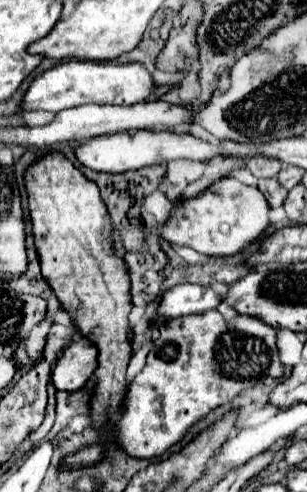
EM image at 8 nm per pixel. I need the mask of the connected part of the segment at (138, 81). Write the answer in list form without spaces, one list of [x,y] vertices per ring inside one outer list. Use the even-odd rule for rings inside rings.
[[[67,60],[59,62],[57,66],[49,68],[45,74],[35,78],[23,98],[25,110],[49,110],[49,112],[61,112],[63,108],[73,108],[81,104],[137,104],[145,102],[151,96],[151,90],[155,88],[153,76],[147,72],[147,68],[141,62],[131,64],[113,64],[113,62],[85,62],[85,60]]]

